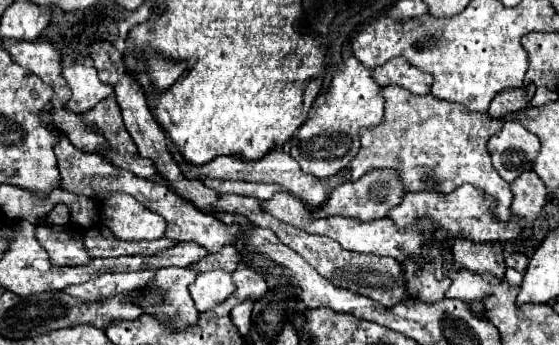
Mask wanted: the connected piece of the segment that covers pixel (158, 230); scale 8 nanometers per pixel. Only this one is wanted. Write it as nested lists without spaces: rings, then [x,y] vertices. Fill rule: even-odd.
[[[113,192],[103,200],[101,222],[119,240],[155,240],[163,238],[167,230],[167,222],[157,212],[121,192]]]

